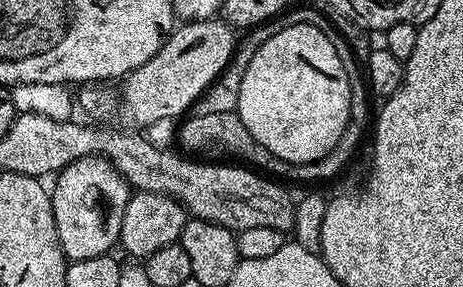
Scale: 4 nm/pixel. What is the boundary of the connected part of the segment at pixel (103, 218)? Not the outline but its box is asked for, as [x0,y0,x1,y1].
[50,155,132,260]

